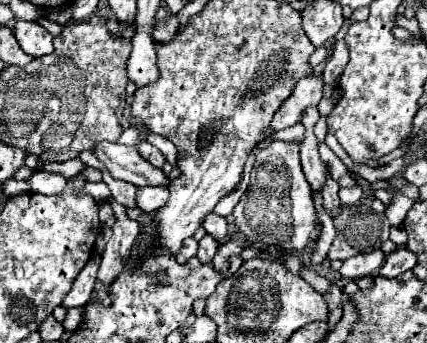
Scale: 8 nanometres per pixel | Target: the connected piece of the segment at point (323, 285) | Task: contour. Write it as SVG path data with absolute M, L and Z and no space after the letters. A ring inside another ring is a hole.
M309 267L302 269L299 275L321 294L327 292L331 286L331 282L329 280L318 275Z

